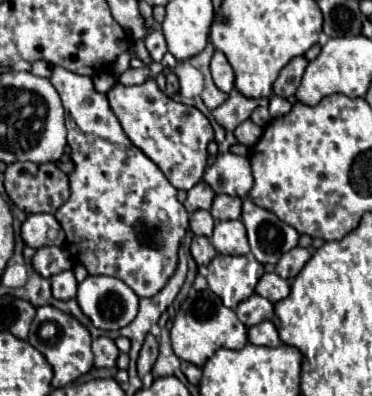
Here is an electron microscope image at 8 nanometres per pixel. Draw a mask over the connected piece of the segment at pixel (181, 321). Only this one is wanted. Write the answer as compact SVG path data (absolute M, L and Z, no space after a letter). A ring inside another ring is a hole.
M205 289L201 293L195 293L195 295L191 293L183 301L183 305L181 305L181 309L179 309L179 313L177 313L175 321L173 321L173 327L171 327L173 351L183 361L189 361L189 363L193 363L197 367L203 367L205 361L217 349L221 349L221 347L243 349L245 343L247 343L247 327L241 325L241 321L237 319L235 311L227 309L221 303L221 299L209 289Z

